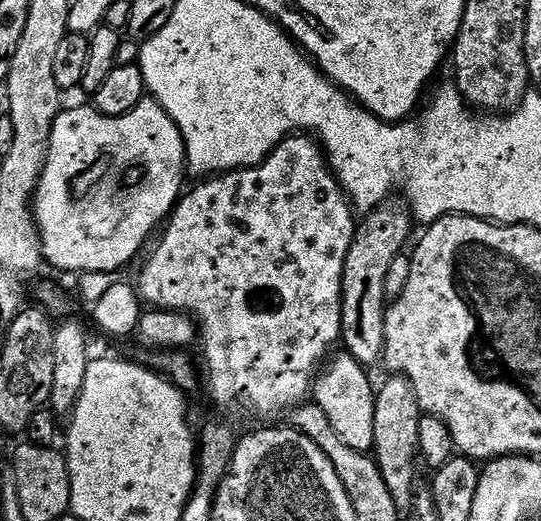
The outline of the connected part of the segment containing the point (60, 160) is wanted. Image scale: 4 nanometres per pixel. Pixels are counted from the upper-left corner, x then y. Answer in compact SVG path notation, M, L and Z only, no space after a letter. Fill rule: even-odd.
M145 96L140 99L138 104L134 104L134 108L130 108L130 112L119 114L118 116L106 116L102 112L98 112L96 107L91 104L72 106L69 110L68 107L61 109L52 125L44 163L36 181L36 191L32 194L32 216L36 220L36 232L40 236L40 253L43 261L47 265L49 262L50 265L57 266L60 270L76 270L75 272L107 270L109 272L116 272L119 266L126 265L143 248L144 241L152 234L152 229L156 225L159 227L167 219L168 215L171 214L172 208L176 204L176 199L182 193L180 177L183 174L186 174L184 141L174 124L174 120L170 120L168 113L156 103L155 98Z

